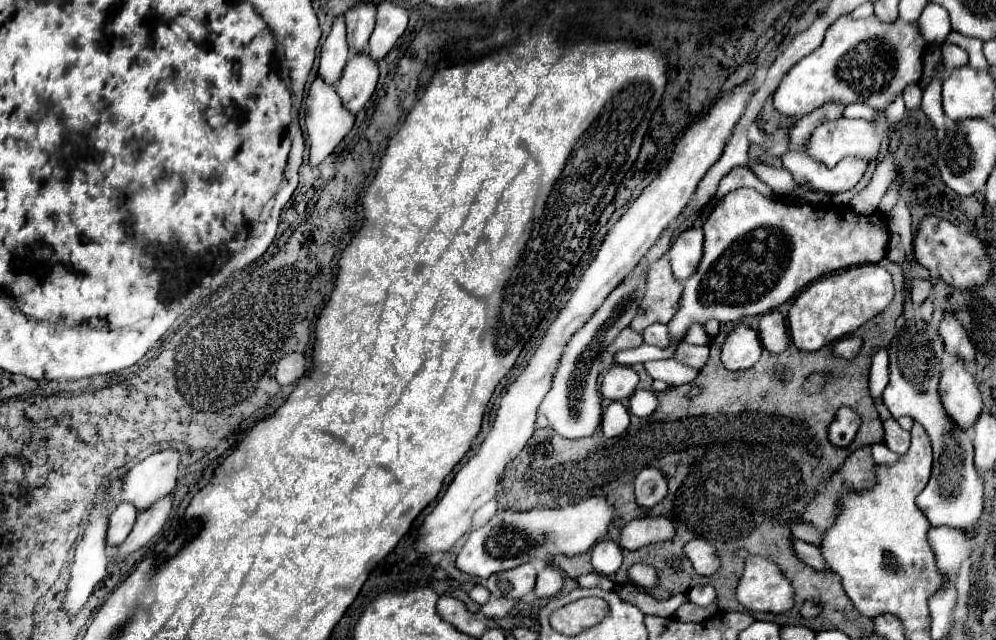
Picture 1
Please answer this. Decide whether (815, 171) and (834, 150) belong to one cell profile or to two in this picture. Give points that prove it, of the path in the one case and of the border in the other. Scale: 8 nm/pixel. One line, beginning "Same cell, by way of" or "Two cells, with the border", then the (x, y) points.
Two cells, with the border (803, 150), (806, 155), (820, 161), (820, 163), (829, 168), (835, 167), (842, 159), (850, 157), (867, 159), (869, 162)

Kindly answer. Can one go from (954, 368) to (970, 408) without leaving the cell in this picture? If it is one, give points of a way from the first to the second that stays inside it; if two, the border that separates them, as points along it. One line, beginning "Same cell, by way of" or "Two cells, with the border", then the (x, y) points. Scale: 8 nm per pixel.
Same cell, by way of (954, 382)

